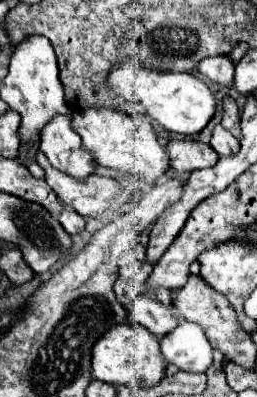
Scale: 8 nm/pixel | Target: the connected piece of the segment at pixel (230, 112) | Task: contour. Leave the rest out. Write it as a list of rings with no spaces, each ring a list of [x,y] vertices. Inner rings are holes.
[[[225,97],[223,99],[223,121],[221,123],[237,139],[241,137],[241,133],[239,133],[239,107],[237,107],[237,103],[235,103],[233,97]]]

